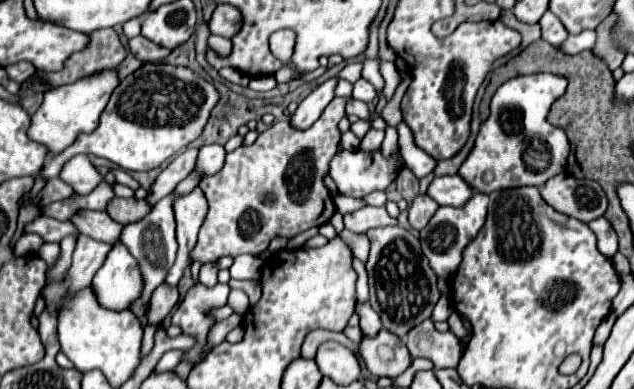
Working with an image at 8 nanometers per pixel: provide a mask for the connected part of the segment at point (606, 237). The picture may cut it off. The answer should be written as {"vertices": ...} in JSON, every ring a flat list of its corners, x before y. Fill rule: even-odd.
{"vertices":[[598,217,598,219,590,221,588,225,596,233,596,237,598,237,600,253,606,255,608,259,612,259,618,253,618,237,616,237,616,231,612,229,612,225,604,217]]}

